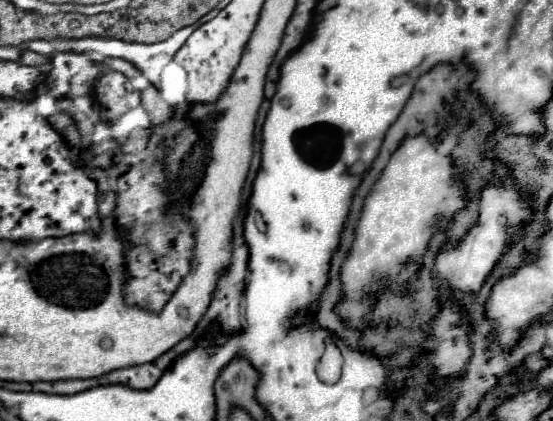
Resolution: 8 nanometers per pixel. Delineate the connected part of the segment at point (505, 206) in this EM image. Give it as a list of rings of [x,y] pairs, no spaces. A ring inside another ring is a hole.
[[[501,167],[497,171],[497,179],[491,181],[491,185],[487,185],[481,191],[481,209],[479,209],[479,223],[475,227],[469,229],[467,237],[455,247],[455,249],[441,249],[441,253],[435,259],[435,285],[441,289],[457,289],[461,293],[473,293],[481,287],[481,283],[487,279],[489,271],[493,269],[493,265],[497,263],[499,255],[505,251],[507,247],[507,239],[509,235],[519,237],[523,223],[529,217],[529,209],[527,205],[519,199],[519,193],[513,189],[503,189],[501,179],[507,175],[507,169]],[[507,215],[509,225],[501,227],[501,217]]]

